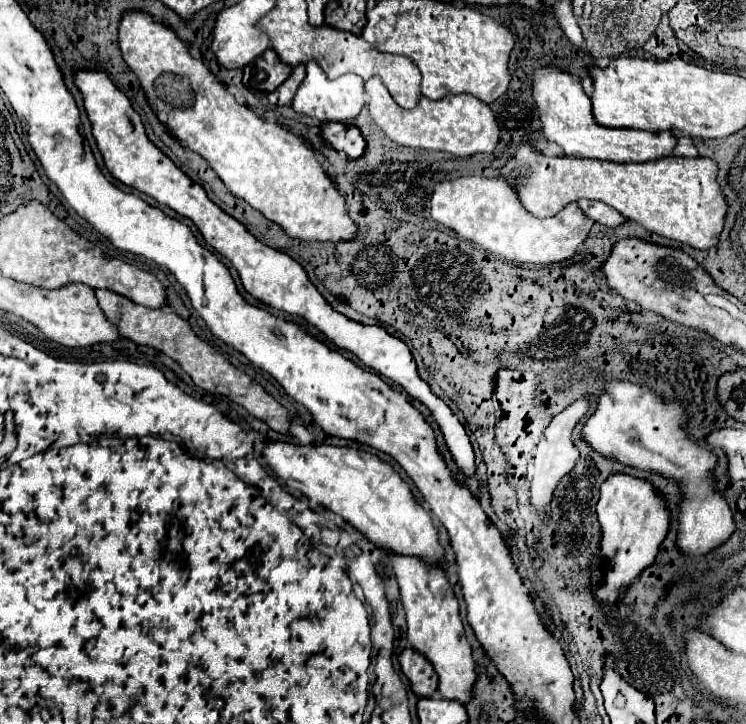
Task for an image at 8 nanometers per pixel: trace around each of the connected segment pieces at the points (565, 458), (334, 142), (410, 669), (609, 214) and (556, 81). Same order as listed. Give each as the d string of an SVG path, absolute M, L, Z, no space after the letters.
M580 399L576 403L572 403L568 409L564 409L560 415L556 415L552 419L552 423L546 427L540 443L534 449L534 475L532 475L532 485L530 485L530 499L532 505L536 507L536 511L548 519L548 505L552 501L552 493L558 485L558 481L572 471L572 465L576 463L578 457L578 449L574 443L570 443L570 433L574 429L574 425L578 423L578 419L588 411L588 401Z
M346 123L322 125L322 137L332 149L344 151L350 159L360 159L366 153L366 141L360 129L356 129L354 125Z
M408 647L400 653L400 667L402 673L410 679L412 691L418 697L432 697L434 691L438 689L438 675L432 667L432 663L418 653L416 649Z
M584 199L584 201L578 201L578 205L590 219L594 219L596 223L602 223L606 227L618 227L618 225L622 225L626 221L616 209L612 209L606 203L600 203L600 201Z
M546 67L536 73L534 89L536 105L540 111L542 131L548 141L558 143L566 155L582 155L588 159L608 159L616 163L642 163L666 157L674 151L676 139L672 133L648 133L636 129L608 129L594 121L592 103L582 89L578 77L564 73L556 67Z

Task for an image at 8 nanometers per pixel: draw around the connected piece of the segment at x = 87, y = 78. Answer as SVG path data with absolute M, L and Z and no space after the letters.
M98 69L74 71L74 85L82 93L84 109L86 109L90 123L92 123L92 135L96 139L100 153L102 153L104 165L114 179L118 179L120 183L124 183L128 187L138 189L140 193L154 197L158 203L168 205L170 209L174 209L182 217L192 219L192 223L202 233L204 241L210 247L214 247L218 253L222 253L226 259L230 259L234 269L240 273L244 289L252 297L256 297L264 305L270 305L278 311L304 317L308 323L318 327L328 339L332 339L338 347L352 351L362 363L366 363L376 373L380 373L380 375L392 379L394 383L398 383L400 387L404 387L414 399L422 401L432 411L434 419L438 421L438 425L444 433L446 445L448 445L456 465L460 467L460 471L466 477L474 473L474 451L472 451L472 443L470 443L462 423L450 411L450 407L432 393L430 385L420 379L420 375L416 371L416 363L412 359L412 353L404 341L386 333L384 327L360 325L360 323L350 321L348 317L340 315L338 311L334 311L322 299L318 289L310 283L306 271L292 257L288 257L286 253L282 253L278 249L264 245L252 233L248 233L240 221L226 215L218 205L214 205L208 199L208 195L204 193L204 189L198 183L192 183L190 177L186 173L182 173L148 139L144 123L142 123L140 115L132 109L130 99L110 81L110 77L104 71L98 71Z

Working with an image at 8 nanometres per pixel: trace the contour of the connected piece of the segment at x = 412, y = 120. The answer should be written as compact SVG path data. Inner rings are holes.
M378 77L366 81L366 93L370 97L370 115L374 123L398 145L446 151L456 157L470 157L476 153L492 153L500 141L500 127L494 113L484 101L476 99L474 95L446 95L438 101L422 97L416 109L404 111L400 109L400 105L396 105Z

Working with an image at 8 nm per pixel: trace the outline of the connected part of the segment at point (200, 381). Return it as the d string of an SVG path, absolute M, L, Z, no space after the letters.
M96 289L96 297L98 297L100 307L106 313L106 317L120 329L122 337L132 339L134 343L140 343L140 345L148 345L156 351L162 351L164 355L174 359L192 377L192 381L200 389L226 395L234 403L242 405L248 413L252 413L256 419L262 419L266 425L270 425L270 429L274 429L276 433L290 435L288 409L284 409L274 397L270 397L258 381L248 377L244 371L236 369L228 359L224 359L224 355L220 351L216 351L212 345L202 341L192 331L190 323L184 321L180 315L176 315L174 311L166 313L162 309L148 309L148 307L138 305L138 303L134 303L134 301L114 293L114 291Z

